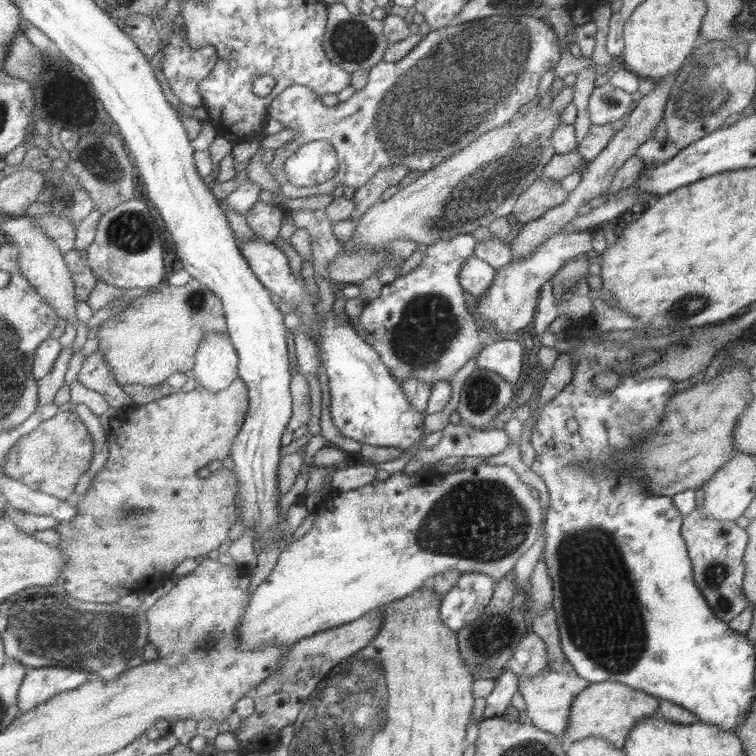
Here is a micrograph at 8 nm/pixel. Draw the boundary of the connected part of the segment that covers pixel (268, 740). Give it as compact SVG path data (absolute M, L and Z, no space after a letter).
M375 609L359 620L321 631L290 646L281 668L273 672L265 682L257 685L253 692L255 712L249 718L240 719L240 724L234 732L238 742L238 752L245 754L276 749L280 745L281 730L285 725L295 724L305 702L313 698L320 682L337 665L341 666L345 659L369 647L381 632L383 620L385 620L385 609Z

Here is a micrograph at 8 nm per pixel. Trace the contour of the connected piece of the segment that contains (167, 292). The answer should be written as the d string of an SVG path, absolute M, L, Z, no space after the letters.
M191 278L182 286L165 285L157 292L148 291L139 297L127 300L121 312L109 317L94 328L93 335L98 340L98 350L105 353L108 364L117 381L122 384L141 384L145 387L165 384L169 376L194 371L196 354L205 337L213 333L227 333L228 324L224 304L209 287Z

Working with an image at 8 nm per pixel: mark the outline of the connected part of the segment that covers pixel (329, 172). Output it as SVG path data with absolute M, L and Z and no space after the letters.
M327 139L303 145L285 163L288 180L297 187L314 187L331 181L339 170L338 152Z

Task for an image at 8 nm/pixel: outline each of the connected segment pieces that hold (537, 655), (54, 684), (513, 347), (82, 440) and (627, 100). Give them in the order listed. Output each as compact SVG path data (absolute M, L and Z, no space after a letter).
M527 632L517 644L506 668L518 676L535 676L545 668L545 644L533 632Z
M63 665L30 668L21 684L19 708L21 712L37 708L56 694L75 690L93 678L87 669Z
M498 339L483 345L476 355L477 368L499 374L507 383L515 383L521 374L523 346L515 339Z
M75 411L57 412L12 446L4 458L5 472L33 490L72 501L81 476L91 468L95 451L92 434L81 417Z
M607 82L595 86L587 103L587 114L591 124L610 124L628 114L634 104L631 93L625 92Z

